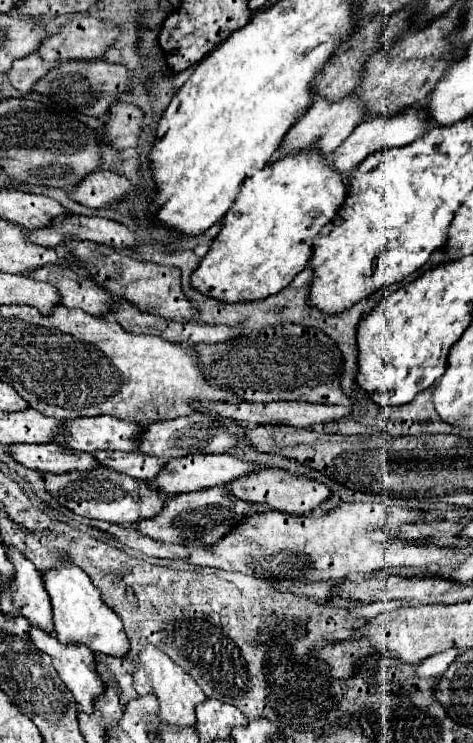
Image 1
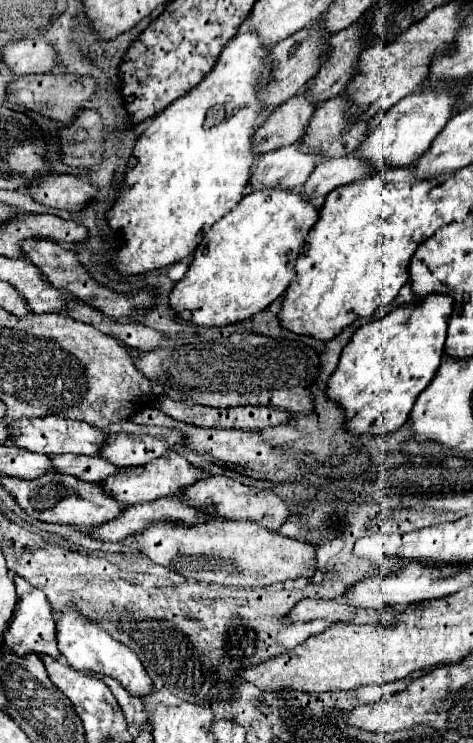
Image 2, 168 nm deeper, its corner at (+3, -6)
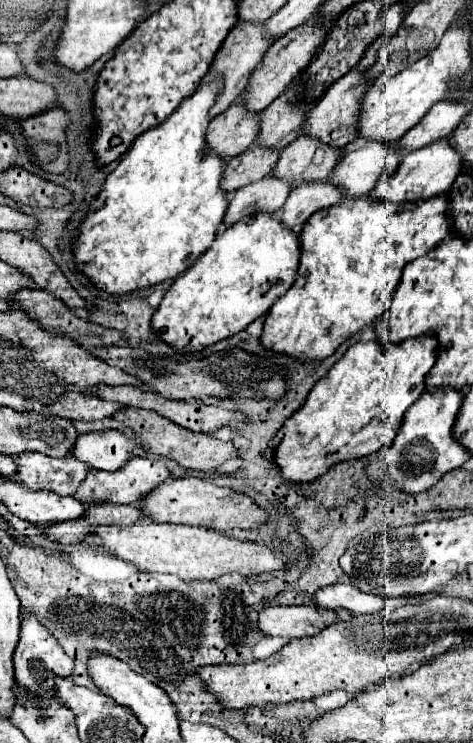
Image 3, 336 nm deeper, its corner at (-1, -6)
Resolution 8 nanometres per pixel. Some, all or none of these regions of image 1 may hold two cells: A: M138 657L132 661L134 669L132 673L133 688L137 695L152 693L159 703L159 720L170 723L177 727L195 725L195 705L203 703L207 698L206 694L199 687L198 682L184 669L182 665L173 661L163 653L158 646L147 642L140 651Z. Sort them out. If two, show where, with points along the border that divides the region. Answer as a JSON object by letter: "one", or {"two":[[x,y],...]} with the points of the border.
{"A":"one"}

